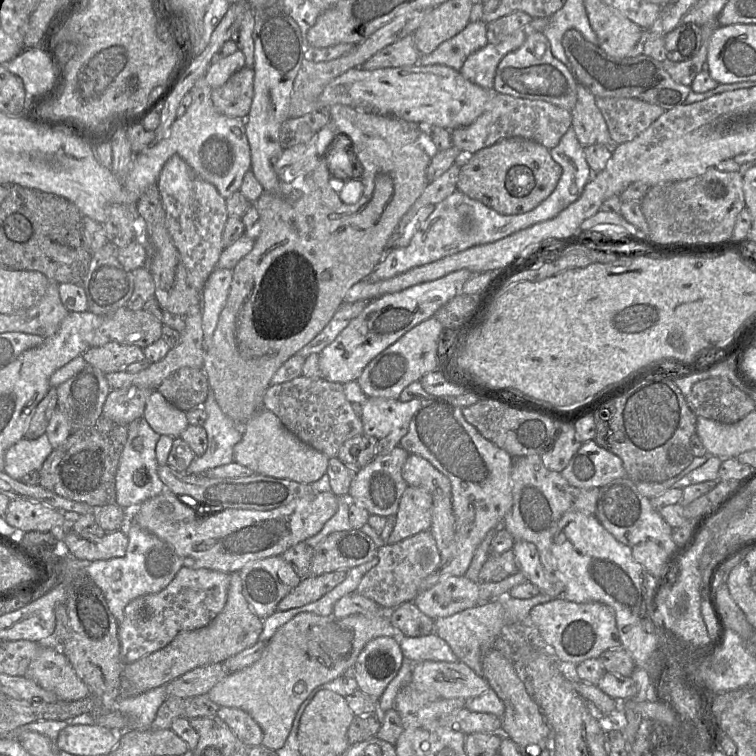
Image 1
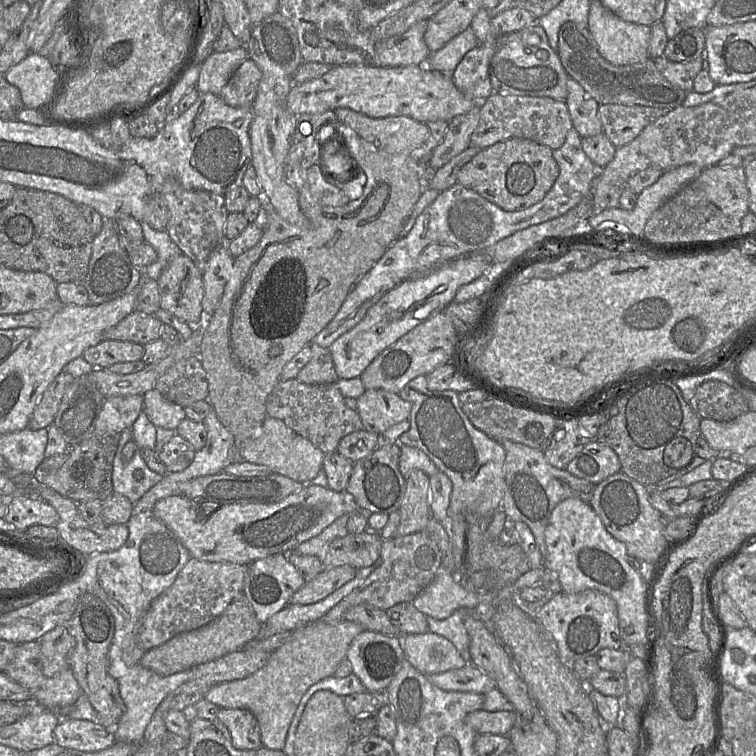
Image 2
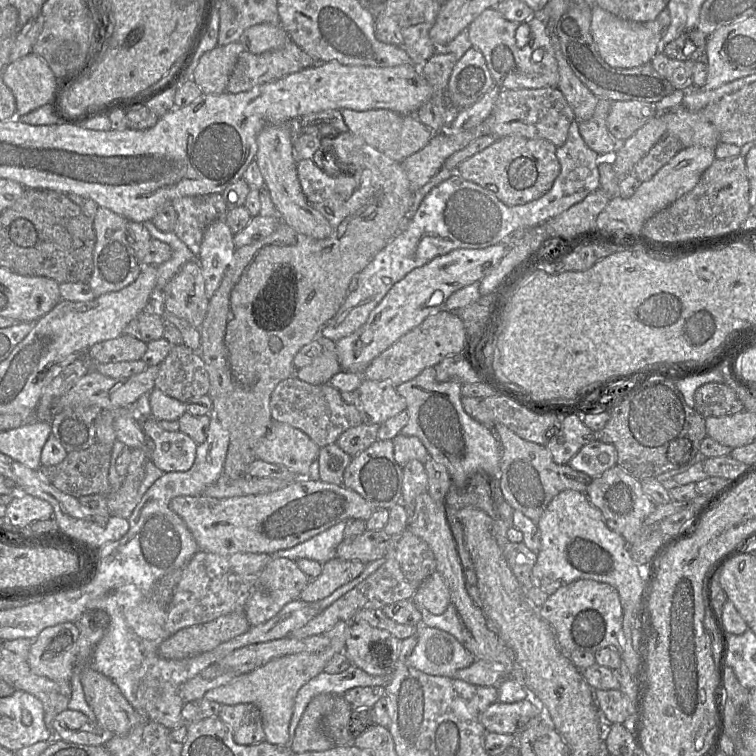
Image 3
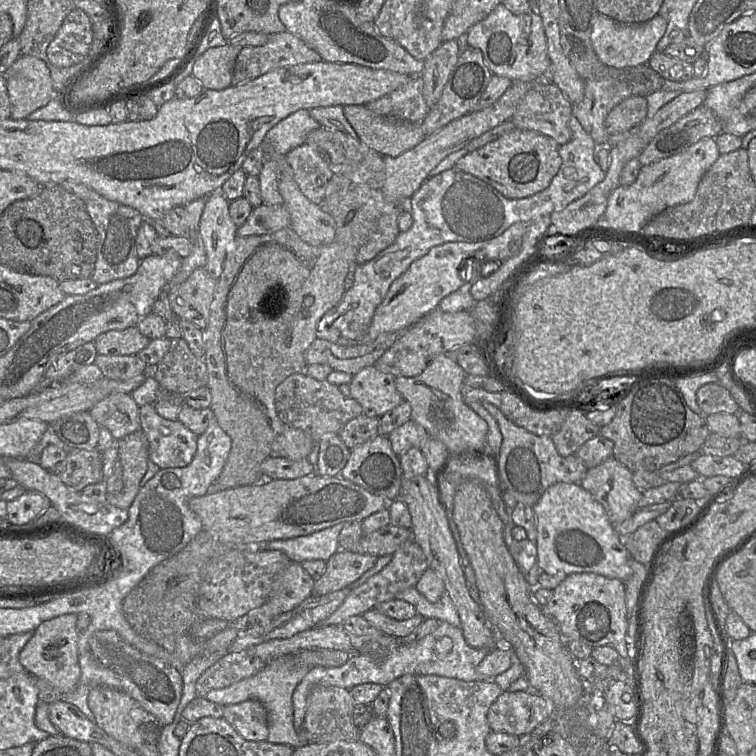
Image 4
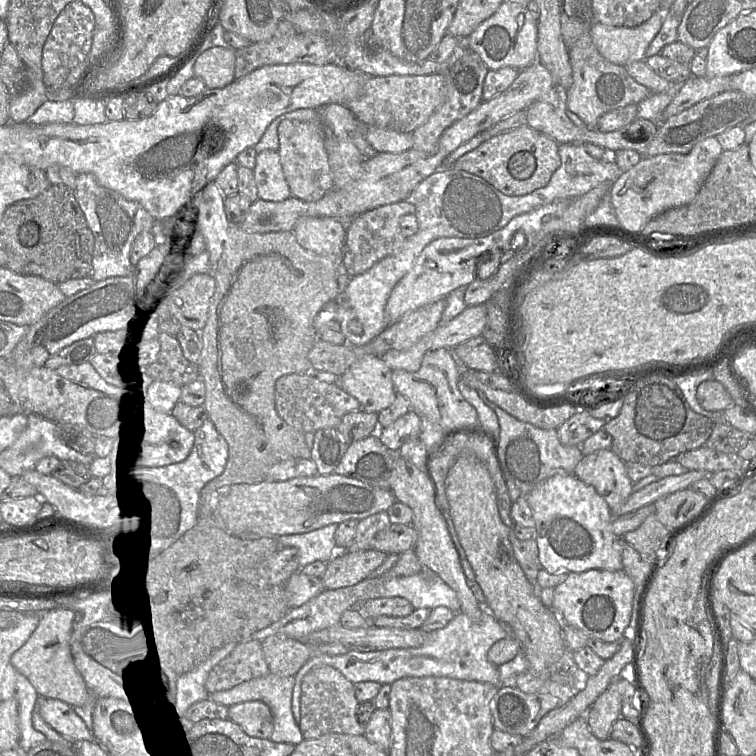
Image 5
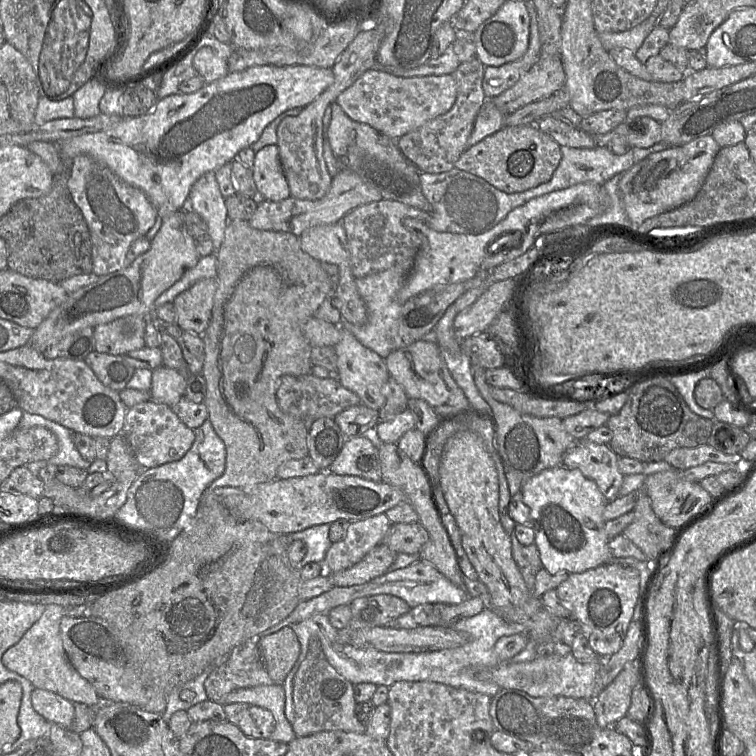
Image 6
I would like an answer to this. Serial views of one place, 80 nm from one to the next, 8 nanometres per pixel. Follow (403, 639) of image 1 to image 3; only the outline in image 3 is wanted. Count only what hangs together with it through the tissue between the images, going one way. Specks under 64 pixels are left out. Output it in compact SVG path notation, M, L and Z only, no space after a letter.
M418 627L418 642L409 657L409 663L415 669L428 675L452 677L460 669L469 667L476 658L453 635L438 628Z

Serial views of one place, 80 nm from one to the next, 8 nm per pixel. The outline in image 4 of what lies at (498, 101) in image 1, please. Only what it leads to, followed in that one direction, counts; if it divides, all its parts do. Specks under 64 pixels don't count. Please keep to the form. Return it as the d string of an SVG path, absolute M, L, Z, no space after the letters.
M550 80L535 82L510 120L518 129L539 132L564 145L572 137L569 121L573 104Z

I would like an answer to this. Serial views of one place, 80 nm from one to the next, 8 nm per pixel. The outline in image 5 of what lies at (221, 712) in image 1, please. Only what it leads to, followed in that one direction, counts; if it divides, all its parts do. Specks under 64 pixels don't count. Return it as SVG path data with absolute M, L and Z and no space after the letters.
M248 701L228 707L227 718L238 725L249 737L270 739L273 729L273 715L261 701Z

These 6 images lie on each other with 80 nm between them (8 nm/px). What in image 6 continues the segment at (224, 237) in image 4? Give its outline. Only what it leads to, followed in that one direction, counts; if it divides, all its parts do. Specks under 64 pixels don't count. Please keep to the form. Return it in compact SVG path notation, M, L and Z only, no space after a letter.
M215 172L203 174L191 187L188 197L188 208L198 213L206 222L208 236L215 251L221 246L228 215L225 198L220 191Z

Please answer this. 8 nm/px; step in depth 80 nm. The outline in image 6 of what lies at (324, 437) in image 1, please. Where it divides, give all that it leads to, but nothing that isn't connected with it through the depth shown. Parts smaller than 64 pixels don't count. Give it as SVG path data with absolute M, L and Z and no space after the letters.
M312 374L284 375L278 380L276 399L281 410L308 422L320 417L334 418L338 413L361 403L359 396L345 388L337 377L318 378Z

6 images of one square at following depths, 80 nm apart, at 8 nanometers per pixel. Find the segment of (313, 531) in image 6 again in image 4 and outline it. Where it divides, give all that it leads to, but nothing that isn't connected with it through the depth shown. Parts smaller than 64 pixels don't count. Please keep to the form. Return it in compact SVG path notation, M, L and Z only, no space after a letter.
M338 523L307 536L273 540L262 545L262 548L281 551L290 561L299 564L309 560L327 561L338 550L341 550L338 536L342 528L343 523Z

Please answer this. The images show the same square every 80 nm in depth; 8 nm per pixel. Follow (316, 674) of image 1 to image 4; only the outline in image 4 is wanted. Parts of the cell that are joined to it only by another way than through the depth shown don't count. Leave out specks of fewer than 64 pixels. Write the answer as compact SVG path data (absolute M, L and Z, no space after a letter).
M277 658L269 662L257 674L236 682L226 688L211 690L205 698L221 706L237 704L246 700L258 700L268 713L268 742L299 747L299 731L293 725L292 695L296 686L303 680L312 667L291 667L291 659Z

